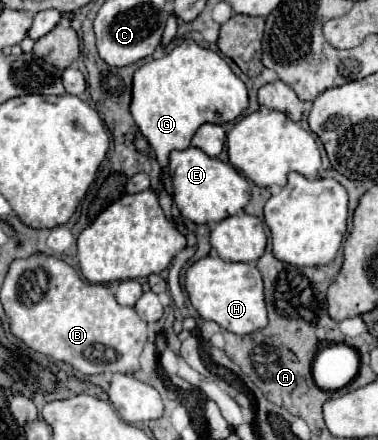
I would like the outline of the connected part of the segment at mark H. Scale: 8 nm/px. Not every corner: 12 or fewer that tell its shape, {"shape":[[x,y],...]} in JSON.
{"shape":[[211,253],[185,273],[203,319],[247,335],[267,325],[255,263]]}

